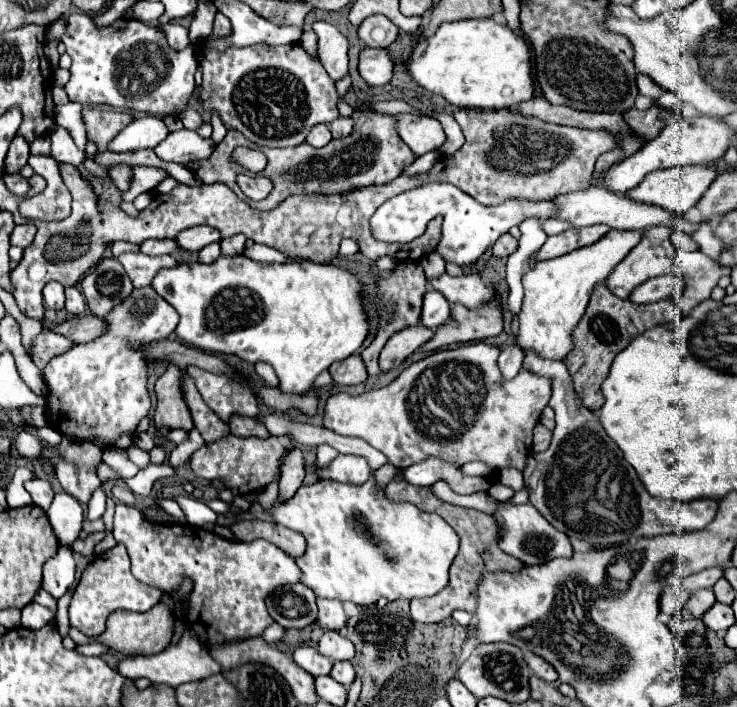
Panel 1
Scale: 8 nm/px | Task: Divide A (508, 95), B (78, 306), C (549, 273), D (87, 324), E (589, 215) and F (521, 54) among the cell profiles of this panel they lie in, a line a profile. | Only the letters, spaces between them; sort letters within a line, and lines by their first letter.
A F
B
C
D
E

